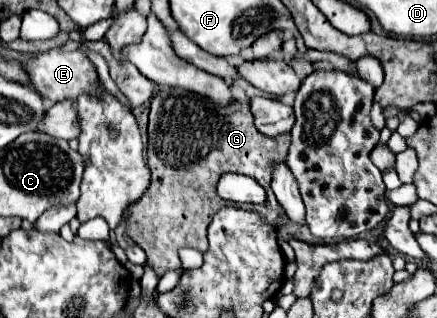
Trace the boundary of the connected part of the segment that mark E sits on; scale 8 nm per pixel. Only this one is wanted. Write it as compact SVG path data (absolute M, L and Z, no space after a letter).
M53 48L53 50L37 54L33 60L27 60L23 64L23 68L29 76L29 84L49 102L61 102L61 100L67 100L67 98L77 100L77 96L81 92L95 92L95 78L97 78L95 66L79 50L65 52L65 50Z

